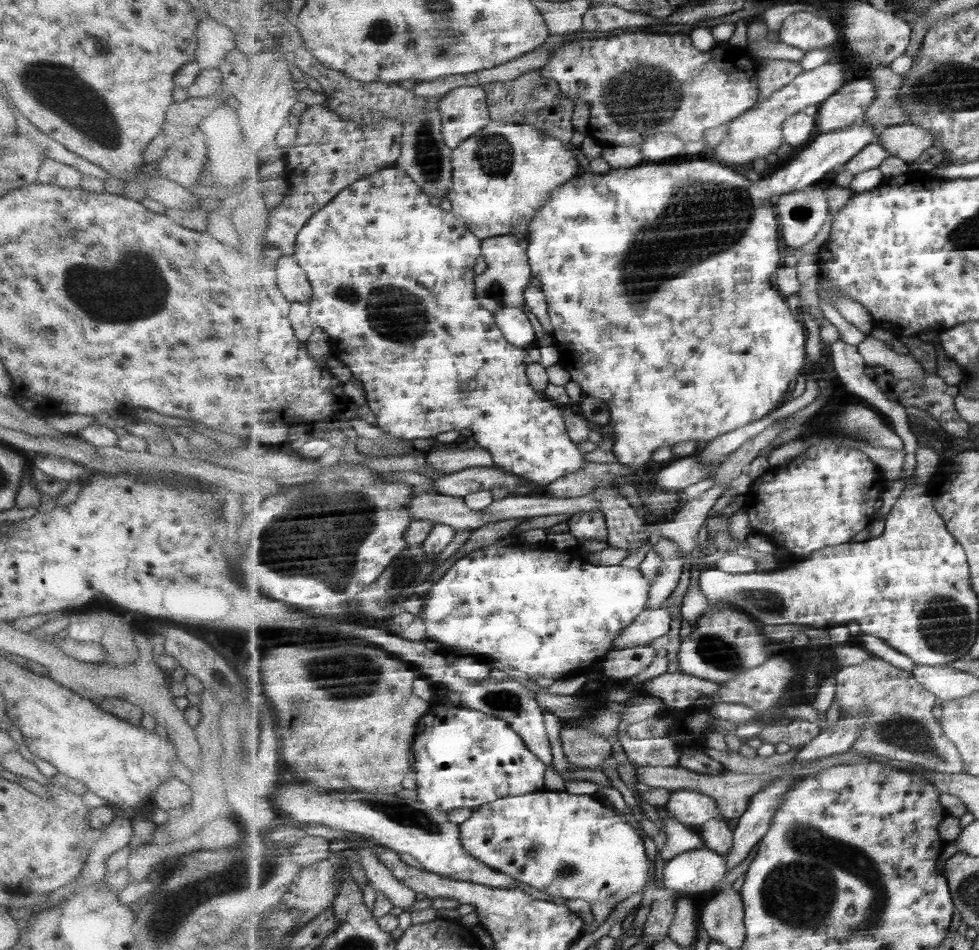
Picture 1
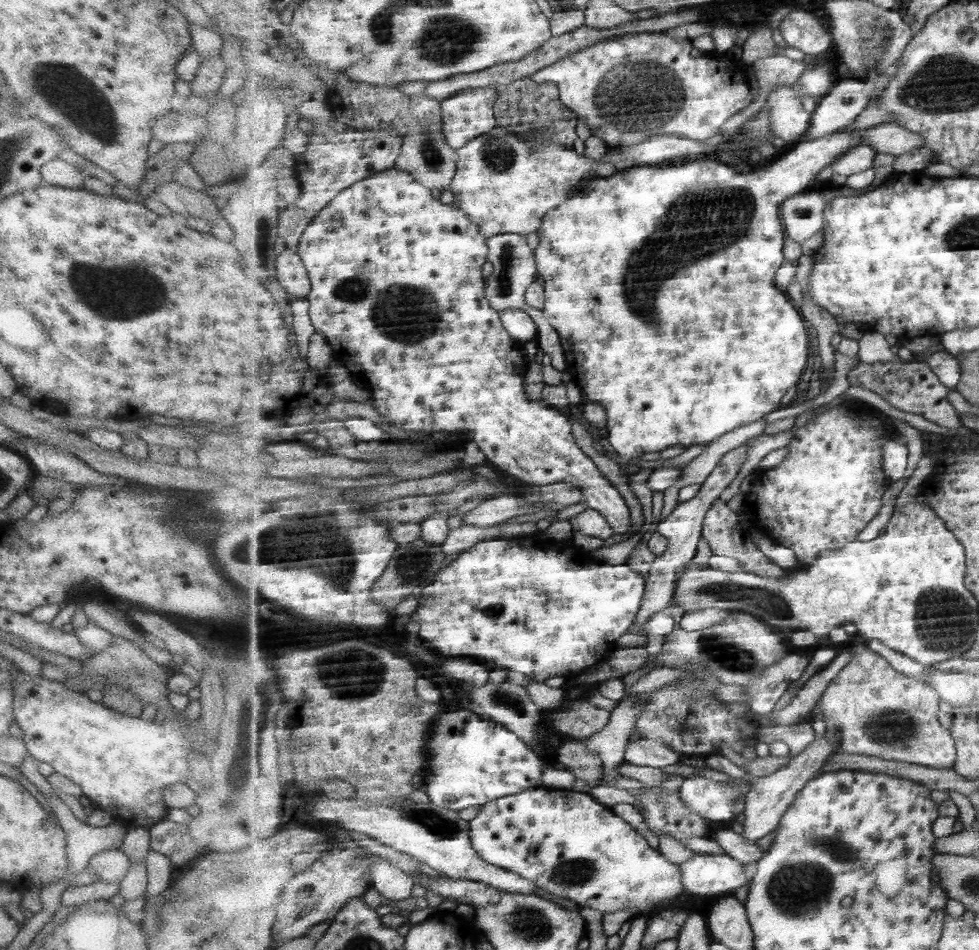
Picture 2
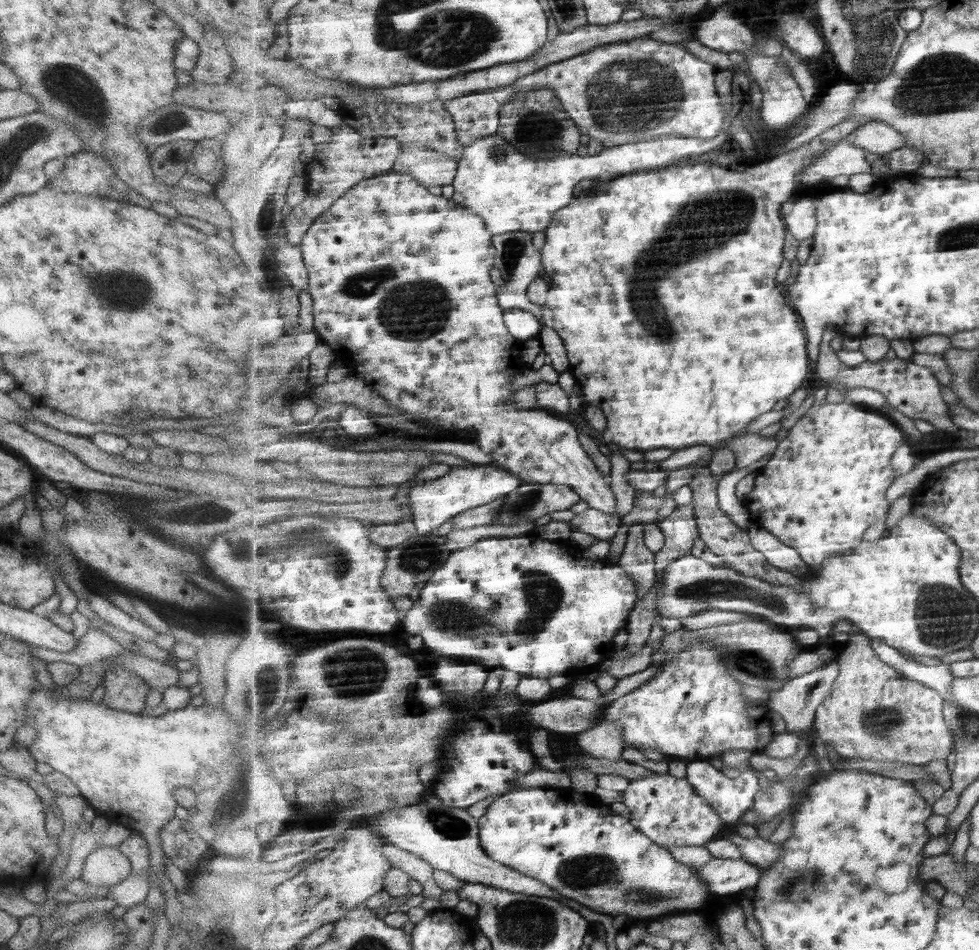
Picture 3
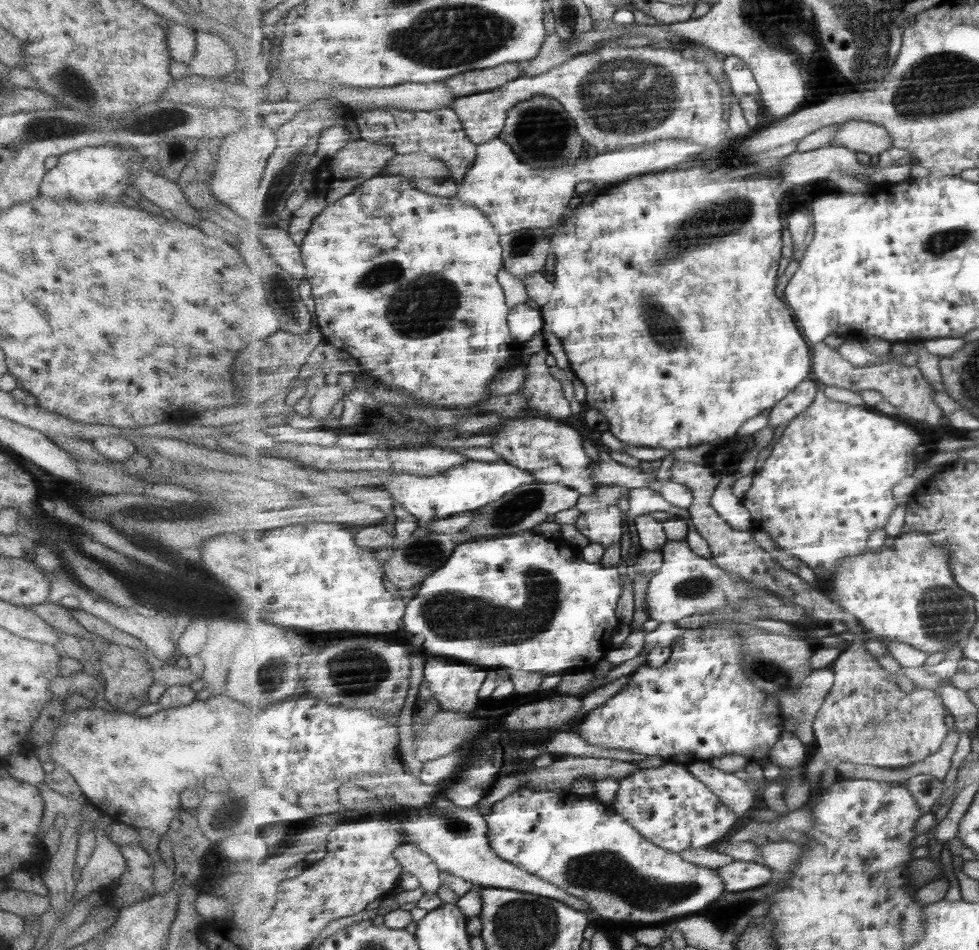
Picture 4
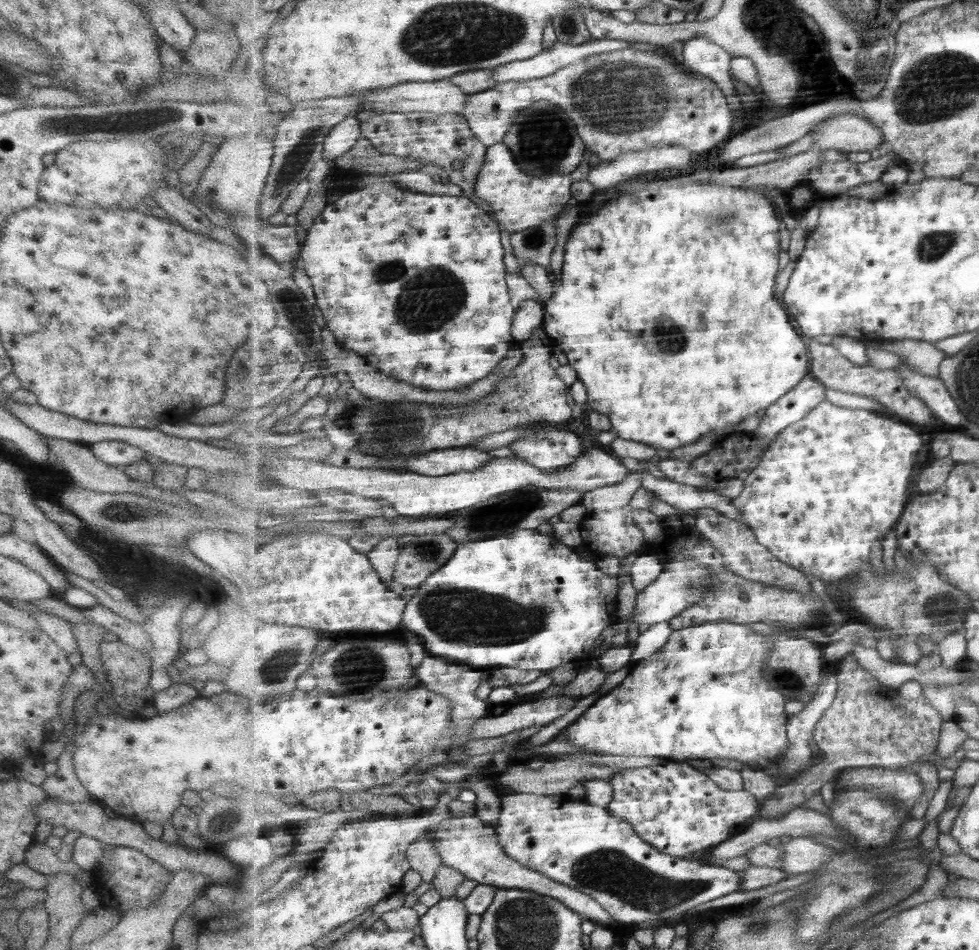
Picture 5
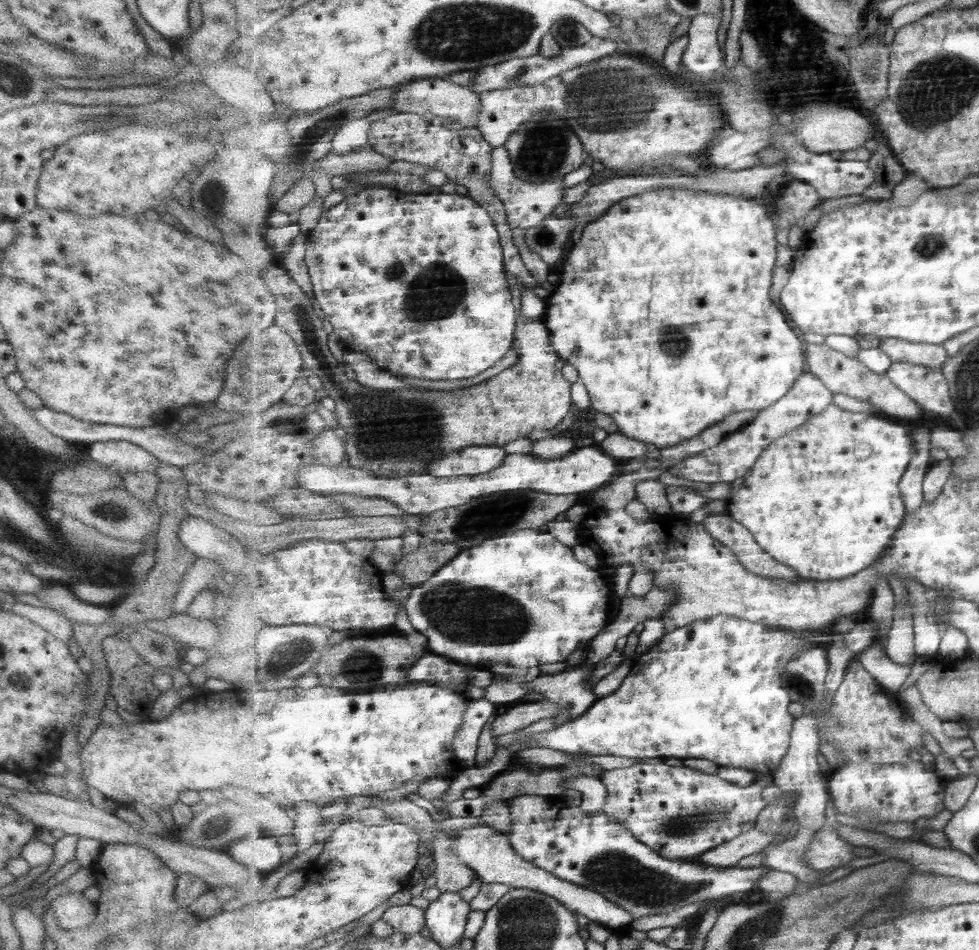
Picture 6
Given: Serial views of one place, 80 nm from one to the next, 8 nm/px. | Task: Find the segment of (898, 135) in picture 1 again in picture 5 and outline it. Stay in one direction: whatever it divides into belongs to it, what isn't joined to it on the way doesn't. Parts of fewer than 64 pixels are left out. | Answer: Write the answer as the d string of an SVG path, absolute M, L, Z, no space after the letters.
M843 113L829 117L817 123L809 132L814 136L815 145L821 150L837 150L840 152L871 152L875 148L886 148L884 134L869 119L853 113Z

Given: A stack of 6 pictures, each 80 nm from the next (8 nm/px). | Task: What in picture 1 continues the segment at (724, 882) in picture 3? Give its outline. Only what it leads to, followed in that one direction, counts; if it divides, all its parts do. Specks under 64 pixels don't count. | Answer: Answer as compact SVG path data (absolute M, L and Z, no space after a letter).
M709 848L684 852L665 866L665 886L691 896L714 895L715 886L729 878L728 858Z

